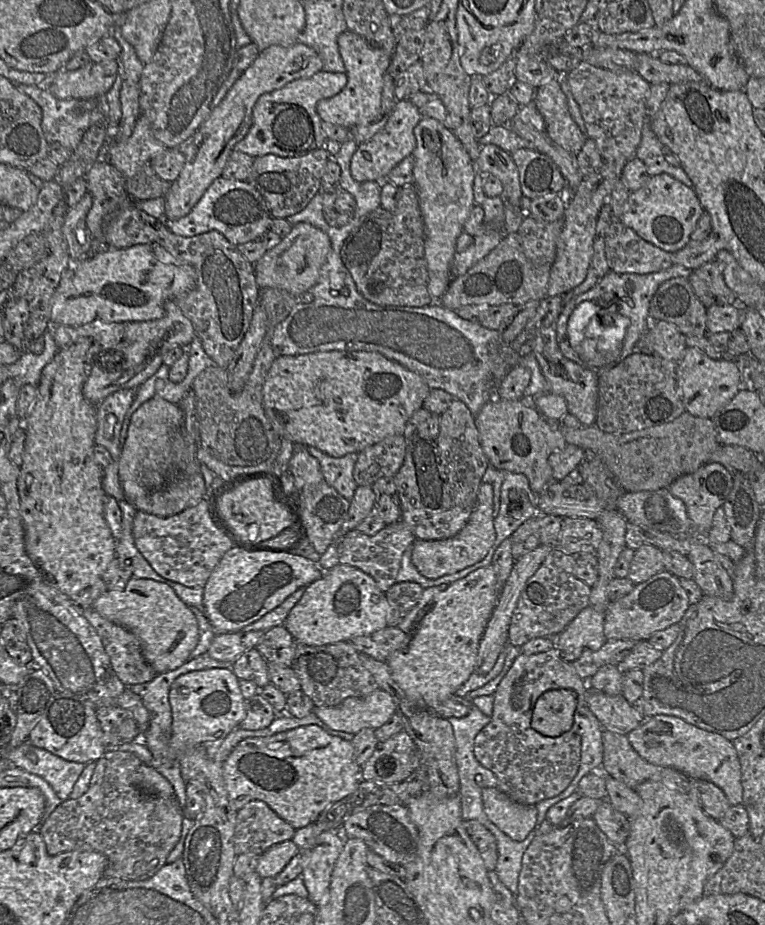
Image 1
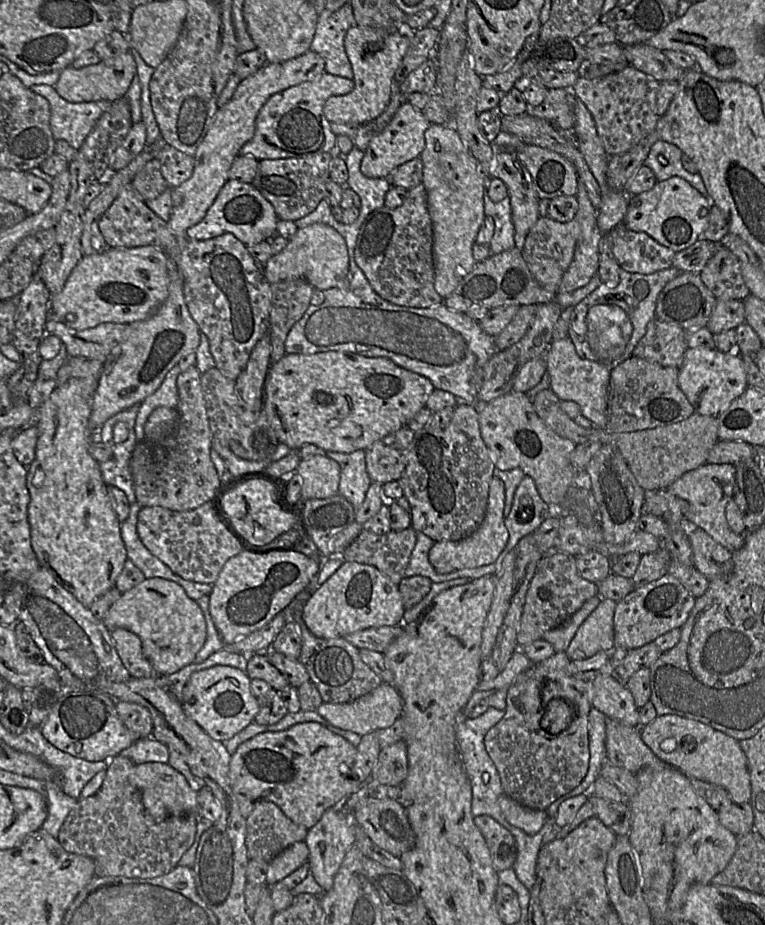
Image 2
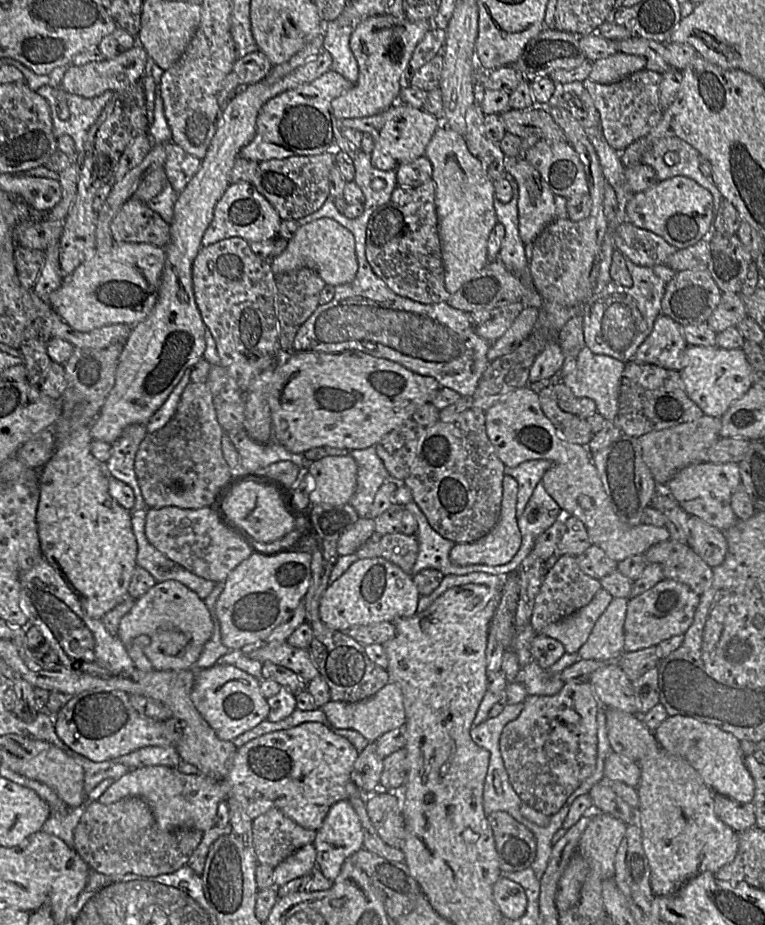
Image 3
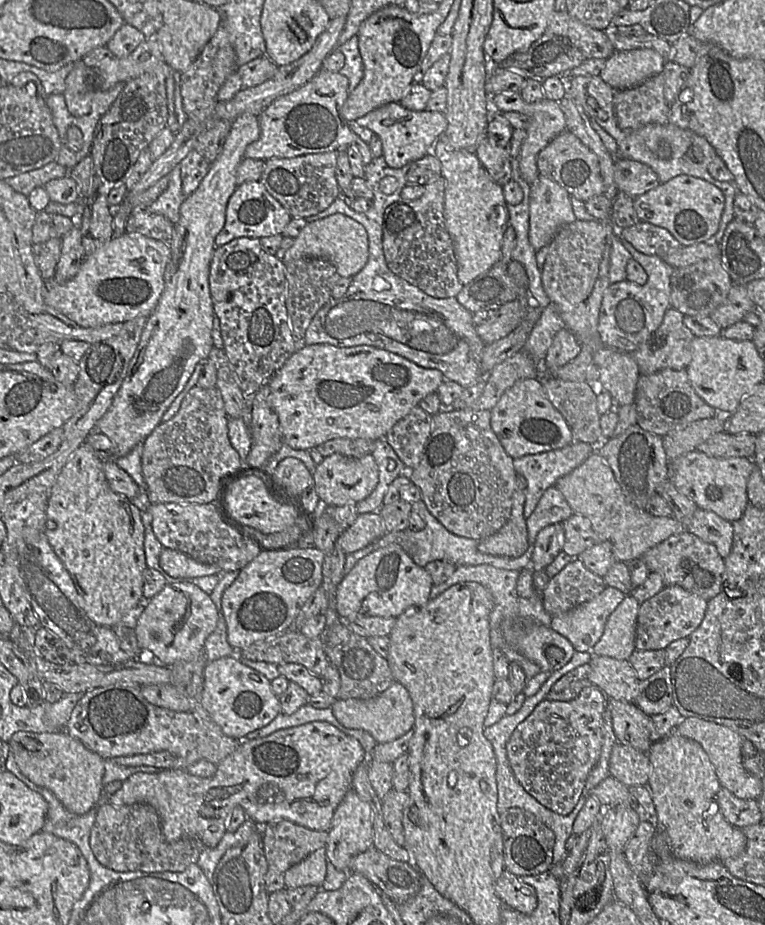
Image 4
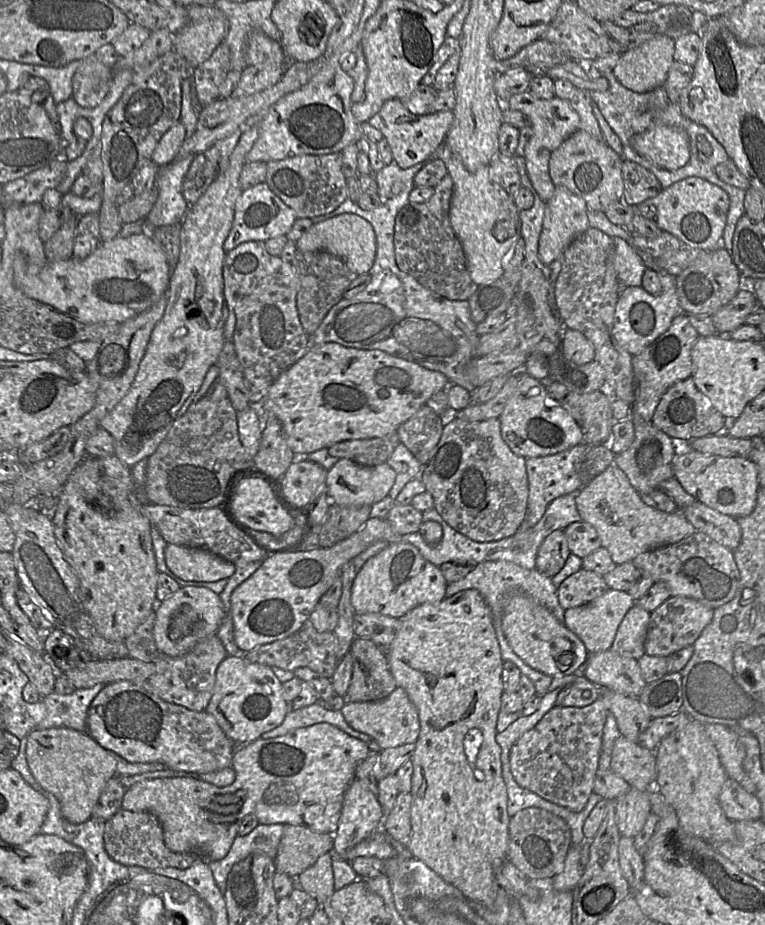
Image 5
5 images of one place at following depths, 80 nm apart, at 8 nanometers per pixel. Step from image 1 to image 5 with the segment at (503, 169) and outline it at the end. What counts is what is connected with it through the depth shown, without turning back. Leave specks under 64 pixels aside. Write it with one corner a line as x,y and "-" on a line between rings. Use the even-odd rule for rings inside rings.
556,185
553,196
546,201
539,239
539,257
546,266
560,261
571,242
591,227
588,210
581,197

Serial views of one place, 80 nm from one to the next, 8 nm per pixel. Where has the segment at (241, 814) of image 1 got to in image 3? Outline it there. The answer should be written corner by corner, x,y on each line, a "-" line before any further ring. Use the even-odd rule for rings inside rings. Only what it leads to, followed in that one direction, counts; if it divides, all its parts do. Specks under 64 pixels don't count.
272,808
252,820
253,847
259,864
272,867
307,844
313,844
316,831
303,828

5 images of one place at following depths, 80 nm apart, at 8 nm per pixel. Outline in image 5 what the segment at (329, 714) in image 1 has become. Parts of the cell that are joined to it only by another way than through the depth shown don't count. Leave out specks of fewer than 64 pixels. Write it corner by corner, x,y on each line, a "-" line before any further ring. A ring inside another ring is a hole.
396,687
383,700
345,703
340,711
350,727
369,735
381,750
403,744
415,744
417,741
420,731
418,712
406,691
401,687

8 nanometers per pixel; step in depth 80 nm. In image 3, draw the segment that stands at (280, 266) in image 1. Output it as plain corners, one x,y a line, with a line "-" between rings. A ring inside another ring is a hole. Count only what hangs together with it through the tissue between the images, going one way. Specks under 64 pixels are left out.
320,218
299,226
295,235
289,239
285,250
270,258
271,269
275,275
307,267
316,271
327,285
340,286
354,280
358,261
355,252
355,238
351,231
332,218

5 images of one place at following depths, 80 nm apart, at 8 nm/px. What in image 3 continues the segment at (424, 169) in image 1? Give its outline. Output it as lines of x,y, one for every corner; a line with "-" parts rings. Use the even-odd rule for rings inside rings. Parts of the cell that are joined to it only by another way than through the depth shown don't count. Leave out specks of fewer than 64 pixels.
444,124
436,129
424,156
433,167
432,181
435,183
445,287
452,295
489,262
488,238
498,223
494,208
494,181
488,176
482,162
469,151
464,137

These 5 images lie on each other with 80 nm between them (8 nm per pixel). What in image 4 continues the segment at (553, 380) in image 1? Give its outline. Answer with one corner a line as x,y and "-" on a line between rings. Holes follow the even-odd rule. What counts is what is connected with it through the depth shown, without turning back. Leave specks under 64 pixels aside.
604,348
593,355
593,361
598,367
598,382
604,391
607,391
613,400
613,409
621,408
634,403
637,381
640,371
633,355
619,352
611,348

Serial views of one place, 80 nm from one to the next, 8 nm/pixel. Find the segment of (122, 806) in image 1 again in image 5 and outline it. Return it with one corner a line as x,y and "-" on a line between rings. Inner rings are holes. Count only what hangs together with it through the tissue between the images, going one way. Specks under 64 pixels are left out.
120,810
105,821
104,848
112,860
122,865
140,866
146,869
187,869
202,858
194,853
171,851
164,841
163,828
158,818
150,812

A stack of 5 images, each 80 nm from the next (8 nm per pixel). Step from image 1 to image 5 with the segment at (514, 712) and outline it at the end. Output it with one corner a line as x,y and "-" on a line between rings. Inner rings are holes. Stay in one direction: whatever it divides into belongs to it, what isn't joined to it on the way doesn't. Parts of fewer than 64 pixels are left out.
602,696
585,707
554,706
550,709
511,747
510,767
517,783
571,811
582,810
593,793
608,714

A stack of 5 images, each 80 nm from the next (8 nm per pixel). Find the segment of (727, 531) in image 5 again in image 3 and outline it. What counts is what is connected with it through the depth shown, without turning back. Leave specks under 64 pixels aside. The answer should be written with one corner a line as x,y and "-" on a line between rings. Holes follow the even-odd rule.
696,516
688,520
688,544
711,568
722,563
727,553
727,540
723,531

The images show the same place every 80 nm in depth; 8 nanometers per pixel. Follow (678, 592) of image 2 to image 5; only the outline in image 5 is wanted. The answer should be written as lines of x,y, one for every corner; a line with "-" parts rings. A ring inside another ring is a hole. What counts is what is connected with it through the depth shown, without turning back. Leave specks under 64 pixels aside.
670,596
663,604
650,613
644,642
645,654
668,657
688,646
693,646
704,628
711,622
713,610
706,605
682,596

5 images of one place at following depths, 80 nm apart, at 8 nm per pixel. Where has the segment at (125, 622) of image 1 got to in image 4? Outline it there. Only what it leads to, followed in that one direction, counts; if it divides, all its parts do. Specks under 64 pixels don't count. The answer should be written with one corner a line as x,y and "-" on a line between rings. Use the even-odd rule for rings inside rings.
168,583
142,606
135,626
138,646
150,651
155,661
165,666
190,661
202,653
206,639
216,628
218,617
210,595
198,586

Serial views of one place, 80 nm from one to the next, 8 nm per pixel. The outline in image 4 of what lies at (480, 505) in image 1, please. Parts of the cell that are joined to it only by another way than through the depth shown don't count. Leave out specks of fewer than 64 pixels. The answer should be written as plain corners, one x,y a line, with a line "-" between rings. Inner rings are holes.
517,476
509,519
495,534
481,540
478,549
484,554
516,558
528,548
526,518
523,516
526,480

